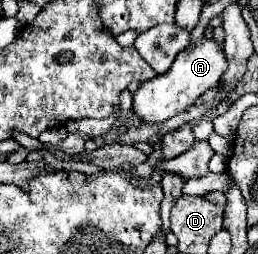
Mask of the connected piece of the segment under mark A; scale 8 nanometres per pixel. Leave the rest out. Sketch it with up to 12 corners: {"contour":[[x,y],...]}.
{"contour":[[208,36],[168,72],[140,84],[134,112],[164,122],[186,112],[226,72]]}

